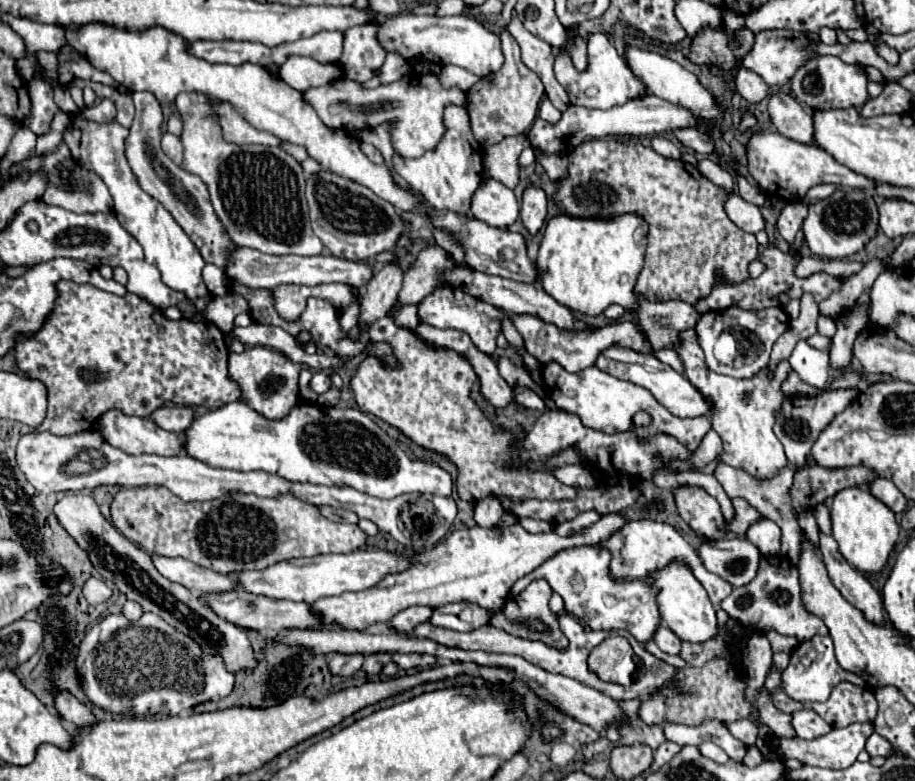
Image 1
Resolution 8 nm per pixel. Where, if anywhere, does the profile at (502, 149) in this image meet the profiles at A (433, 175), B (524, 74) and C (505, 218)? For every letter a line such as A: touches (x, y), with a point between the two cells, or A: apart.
A: touches (483, 166)
B: touches (502, 139)
C: touches (500, 183)

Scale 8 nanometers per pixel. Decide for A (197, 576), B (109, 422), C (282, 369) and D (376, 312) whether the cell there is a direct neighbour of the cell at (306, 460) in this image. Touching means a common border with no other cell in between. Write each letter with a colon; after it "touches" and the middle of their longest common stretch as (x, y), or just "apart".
A: apart
B: touches (185, 443)
C: touches (264, 414)
D: touches (363, 410)

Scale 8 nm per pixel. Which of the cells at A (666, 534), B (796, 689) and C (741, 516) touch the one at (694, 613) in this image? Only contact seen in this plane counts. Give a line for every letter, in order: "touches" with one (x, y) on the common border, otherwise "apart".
A: touches (694, 577)
B: apart
C: apart

